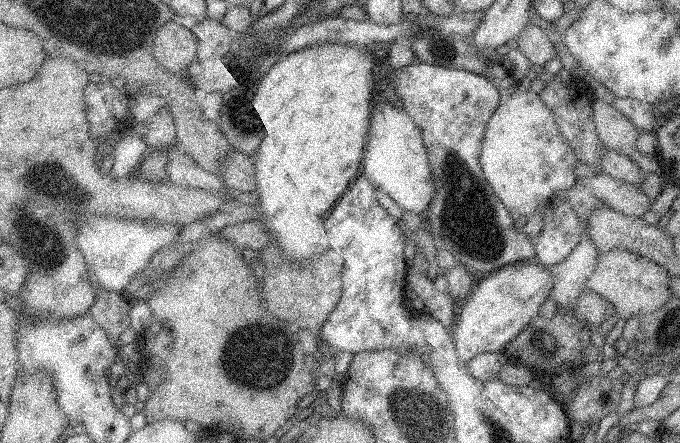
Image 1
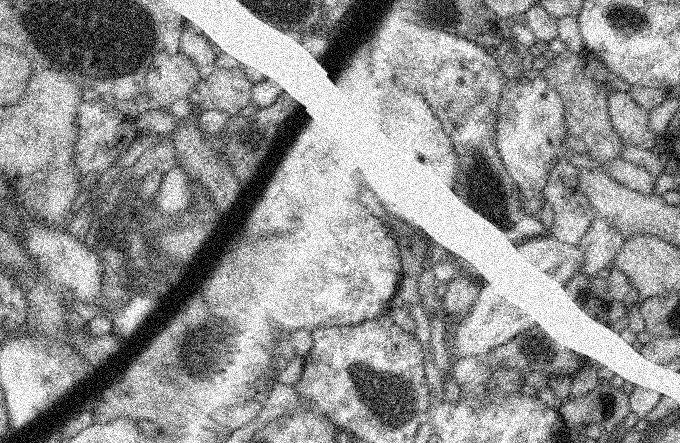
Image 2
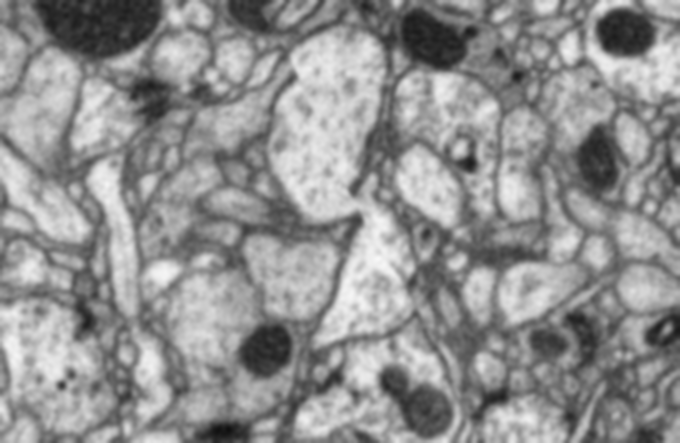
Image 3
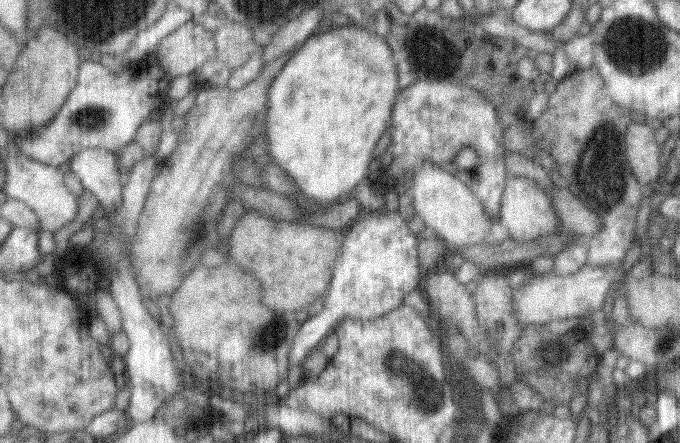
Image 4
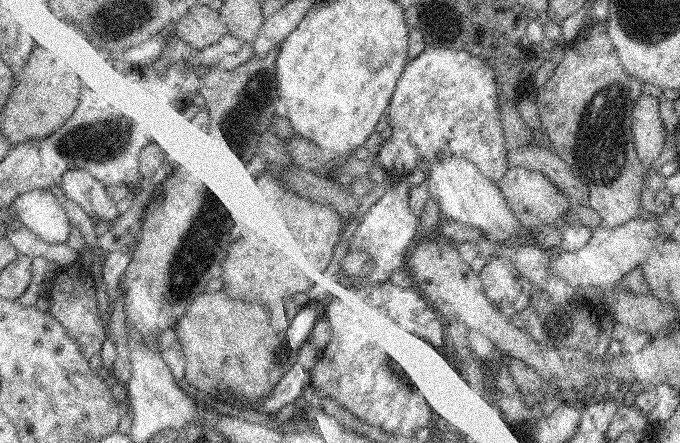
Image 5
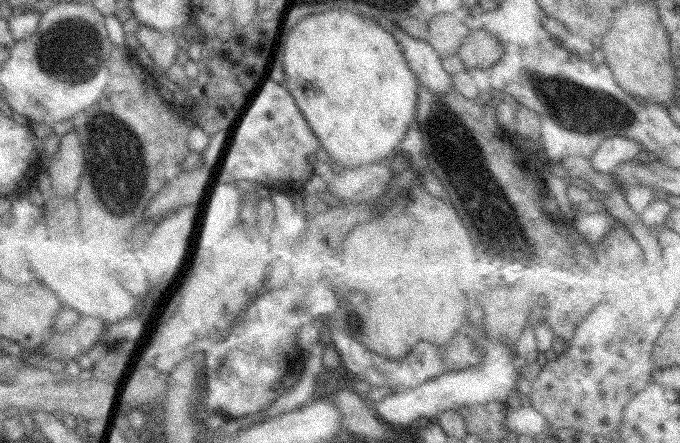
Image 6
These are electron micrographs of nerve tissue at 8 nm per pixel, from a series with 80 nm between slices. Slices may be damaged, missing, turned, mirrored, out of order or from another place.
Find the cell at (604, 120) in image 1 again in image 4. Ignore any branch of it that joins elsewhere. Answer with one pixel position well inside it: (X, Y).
(642, 149)

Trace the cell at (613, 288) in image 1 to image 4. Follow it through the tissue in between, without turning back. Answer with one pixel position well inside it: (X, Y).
(657, 302)

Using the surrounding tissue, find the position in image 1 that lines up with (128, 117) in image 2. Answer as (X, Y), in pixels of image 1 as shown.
(133, 96)

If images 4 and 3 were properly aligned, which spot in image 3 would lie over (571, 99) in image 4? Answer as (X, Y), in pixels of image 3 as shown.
(565, 88)

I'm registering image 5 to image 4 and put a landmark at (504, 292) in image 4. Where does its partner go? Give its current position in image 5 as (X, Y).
(506, 267)

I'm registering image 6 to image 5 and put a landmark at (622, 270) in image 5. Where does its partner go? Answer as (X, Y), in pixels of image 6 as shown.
(87, 309)

